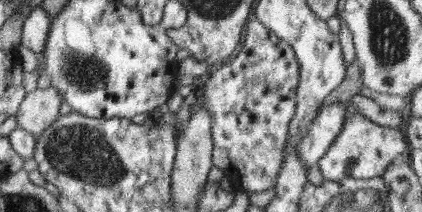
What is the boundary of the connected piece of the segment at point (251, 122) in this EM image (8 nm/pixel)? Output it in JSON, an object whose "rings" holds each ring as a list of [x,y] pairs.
{"rings":[[[251,17],[246,23],[247,35],[243,47],[225,64],[211,69],[205,82],[203,107],[211,119],[212,164],[222,169],[225,176],[238,181],[246,193],[257,193],[275,188],[282,168],[283,148],[288,139],[289,125],[295,115],[300,67],[292,45]]]}

